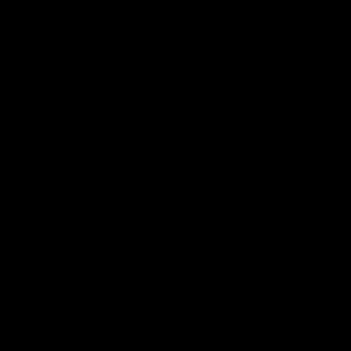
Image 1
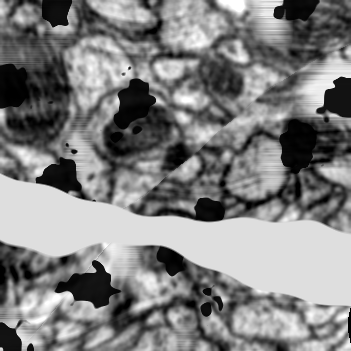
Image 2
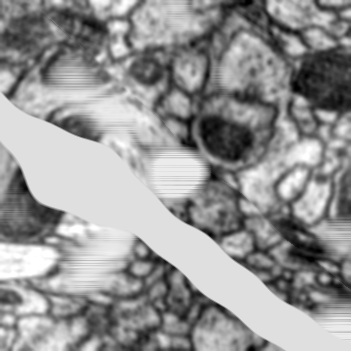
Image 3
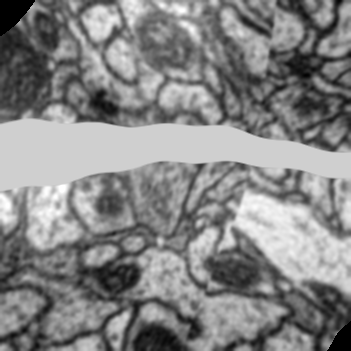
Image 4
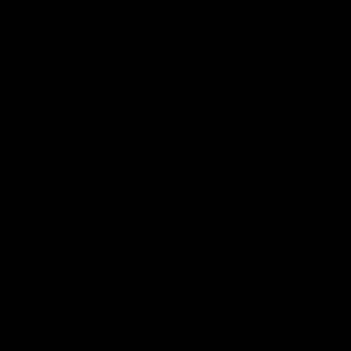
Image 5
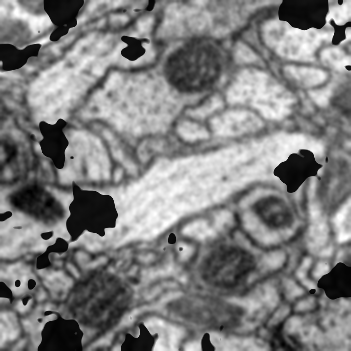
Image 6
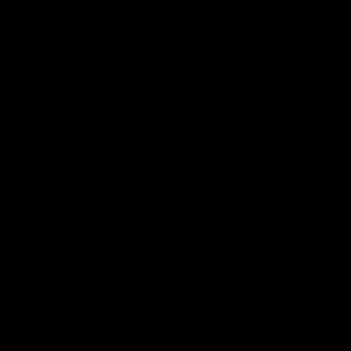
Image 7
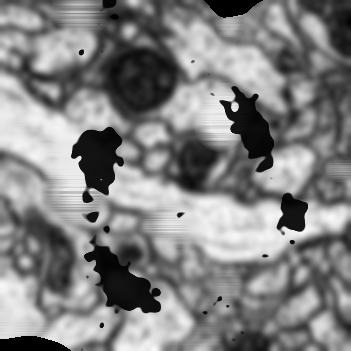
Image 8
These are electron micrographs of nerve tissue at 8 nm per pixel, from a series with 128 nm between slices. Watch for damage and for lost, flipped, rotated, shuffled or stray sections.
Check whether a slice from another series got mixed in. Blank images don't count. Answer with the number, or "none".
none

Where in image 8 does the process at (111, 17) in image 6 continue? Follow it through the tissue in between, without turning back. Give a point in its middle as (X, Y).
(228, 28)

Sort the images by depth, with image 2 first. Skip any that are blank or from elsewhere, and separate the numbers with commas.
2, 3, 4, 6, 8

